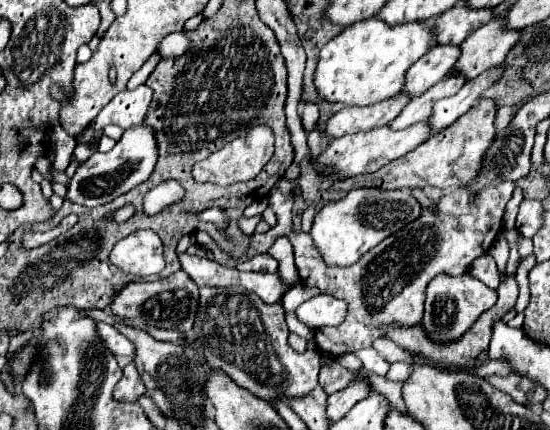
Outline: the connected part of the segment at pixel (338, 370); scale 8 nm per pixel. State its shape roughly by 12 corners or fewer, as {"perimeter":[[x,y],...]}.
{"perimeter":[[339,362],[321,368],[319,384],[327,394],[343,390],[353,372]]}

